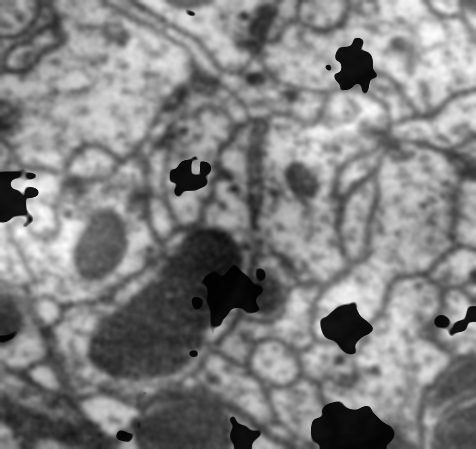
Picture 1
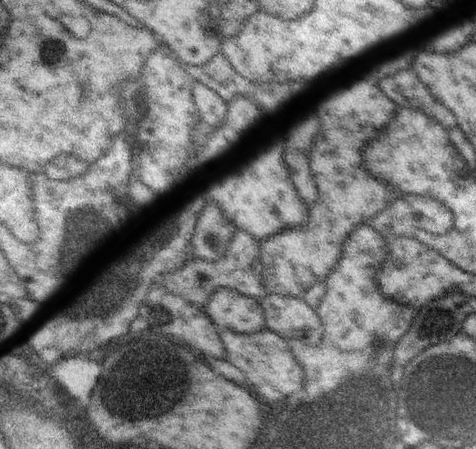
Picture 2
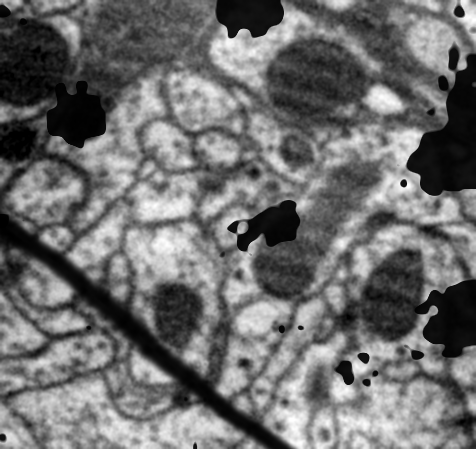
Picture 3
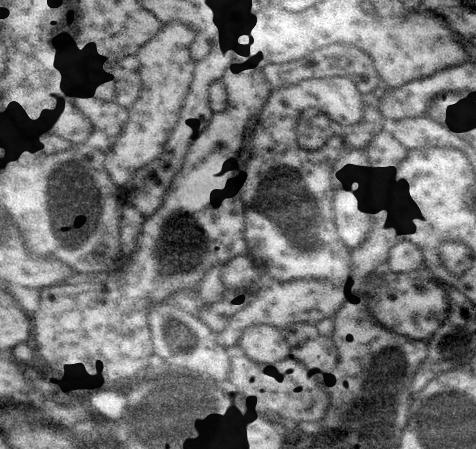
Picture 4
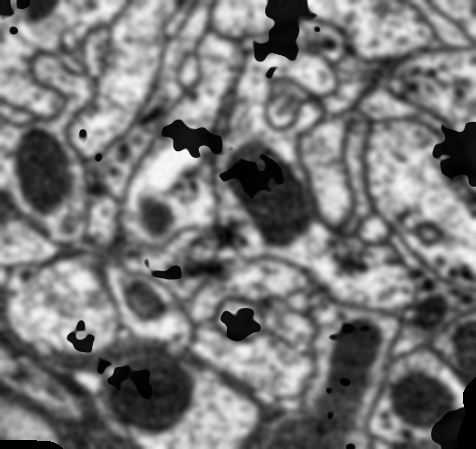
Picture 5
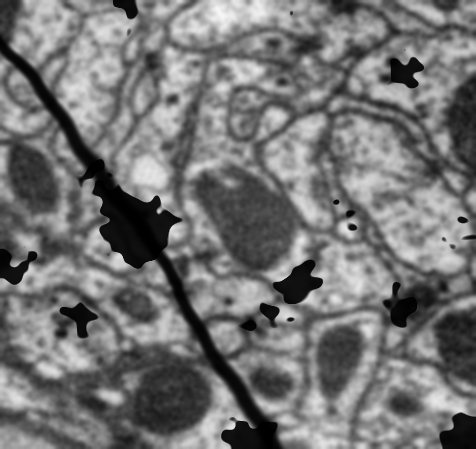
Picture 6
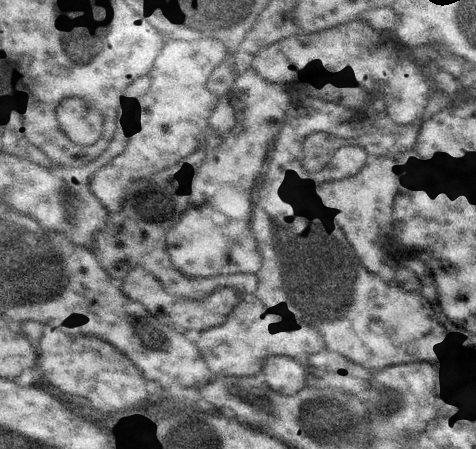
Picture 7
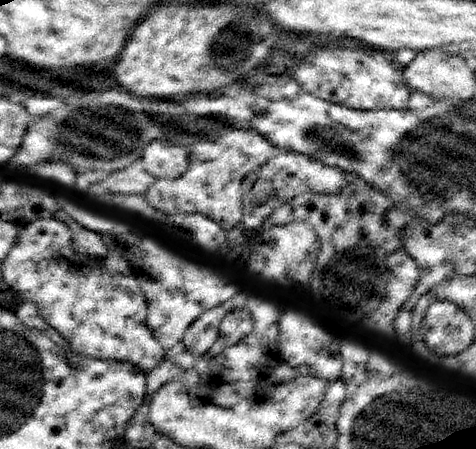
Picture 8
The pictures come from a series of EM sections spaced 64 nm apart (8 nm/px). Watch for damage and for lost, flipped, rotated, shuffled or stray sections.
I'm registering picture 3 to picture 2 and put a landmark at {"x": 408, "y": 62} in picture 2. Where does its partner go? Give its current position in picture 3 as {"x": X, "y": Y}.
{"x": 39, "y": 342}

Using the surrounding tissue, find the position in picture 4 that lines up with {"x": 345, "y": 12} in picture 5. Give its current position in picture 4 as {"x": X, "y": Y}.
{"x": 372, "y": 37}

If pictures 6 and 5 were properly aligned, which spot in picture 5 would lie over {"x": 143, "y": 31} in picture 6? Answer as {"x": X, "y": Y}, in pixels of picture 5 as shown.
{"x": 190, "y": 8}

